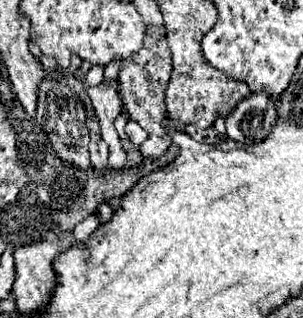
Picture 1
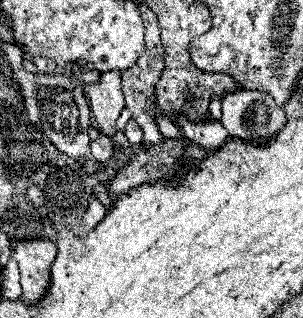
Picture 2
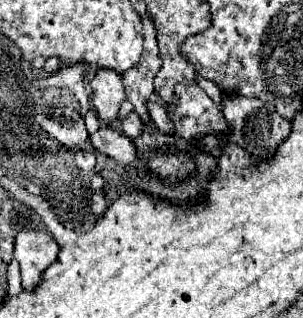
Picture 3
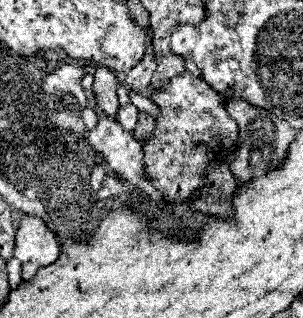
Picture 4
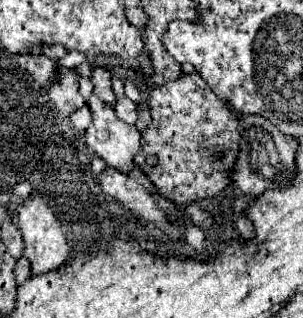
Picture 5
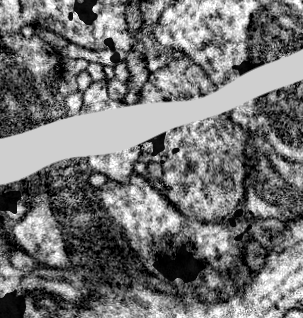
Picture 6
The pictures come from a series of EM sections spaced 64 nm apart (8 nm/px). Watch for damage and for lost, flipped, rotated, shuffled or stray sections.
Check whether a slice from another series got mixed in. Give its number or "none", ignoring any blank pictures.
none

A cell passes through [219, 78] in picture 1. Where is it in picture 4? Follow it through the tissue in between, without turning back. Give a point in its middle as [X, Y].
[171, 5]

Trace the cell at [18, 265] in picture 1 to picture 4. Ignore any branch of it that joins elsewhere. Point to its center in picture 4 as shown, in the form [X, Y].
[37, 248]

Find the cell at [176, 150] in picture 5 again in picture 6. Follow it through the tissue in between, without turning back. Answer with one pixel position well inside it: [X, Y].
[203, 154]

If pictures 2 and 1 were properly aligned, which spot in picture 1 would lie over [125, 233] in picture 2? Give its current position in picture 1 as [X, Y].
[128, 233]

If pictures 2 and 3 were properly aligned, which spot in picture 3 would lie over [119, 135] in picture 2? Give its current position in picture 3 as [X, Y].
[119, 130]

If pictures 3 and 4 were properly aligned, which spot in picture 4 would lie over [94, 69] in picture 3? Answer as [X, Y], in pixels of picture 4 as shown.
[95, 72]

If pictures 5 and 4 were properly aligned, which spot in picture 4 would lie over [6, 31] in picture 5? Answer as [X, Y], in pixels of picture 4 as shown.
[4, 26]

